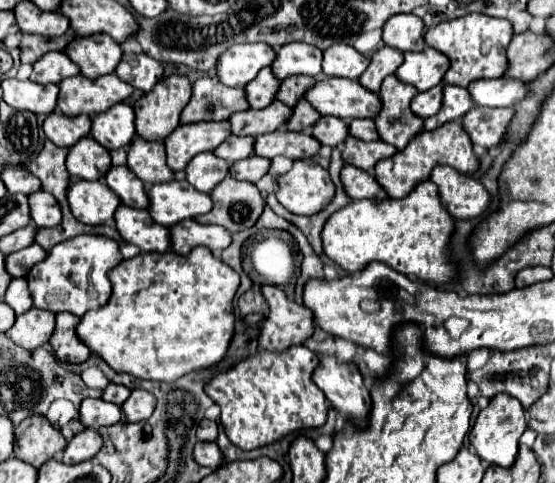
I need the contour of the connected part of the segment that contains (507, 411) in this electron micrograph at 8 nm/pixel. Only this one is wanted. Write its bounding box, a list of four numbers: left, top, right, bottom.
[469,393,527,467]

